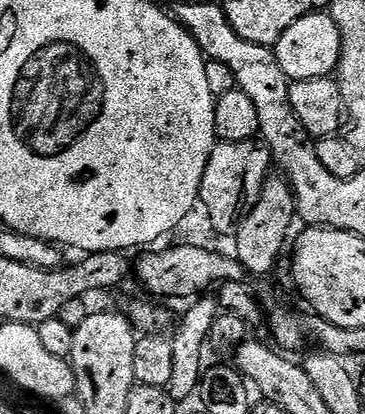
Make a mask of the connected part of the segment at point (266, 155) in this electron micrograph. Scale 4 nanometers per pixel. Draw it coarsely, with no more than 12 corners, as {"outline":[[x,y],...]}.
{"outline":[[261,139],[216,143],[198,204],[238,233],[272,169]]}

